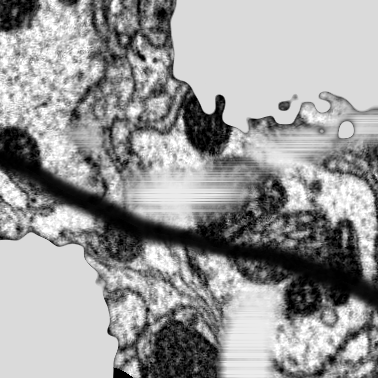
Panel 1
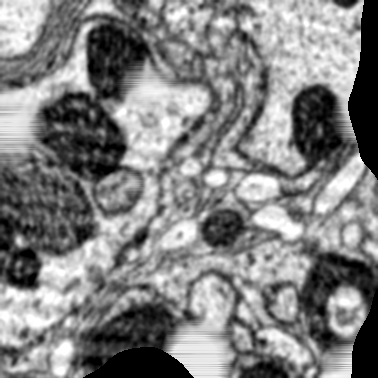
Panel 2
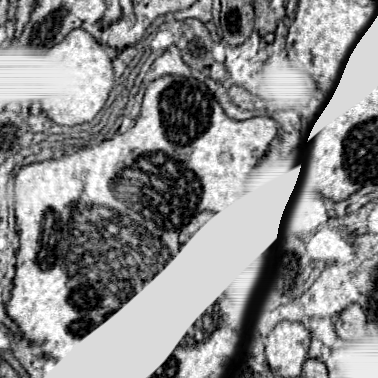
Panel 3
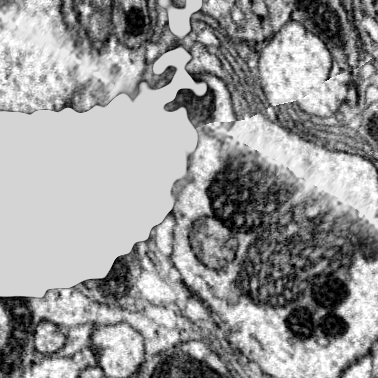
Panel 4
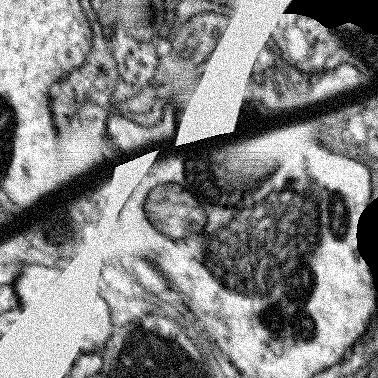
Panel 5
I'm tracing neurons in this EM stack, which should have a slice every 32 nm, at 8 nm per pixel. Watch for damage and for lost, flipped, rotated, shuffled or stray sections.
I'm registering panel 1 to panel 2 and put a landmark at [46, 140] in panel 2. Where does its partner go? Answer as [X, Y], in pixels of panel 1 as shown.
[267, 208]

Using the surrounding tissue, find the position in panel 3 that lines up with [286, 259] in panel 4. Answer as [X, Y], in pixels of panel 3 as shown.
[131, 262]

